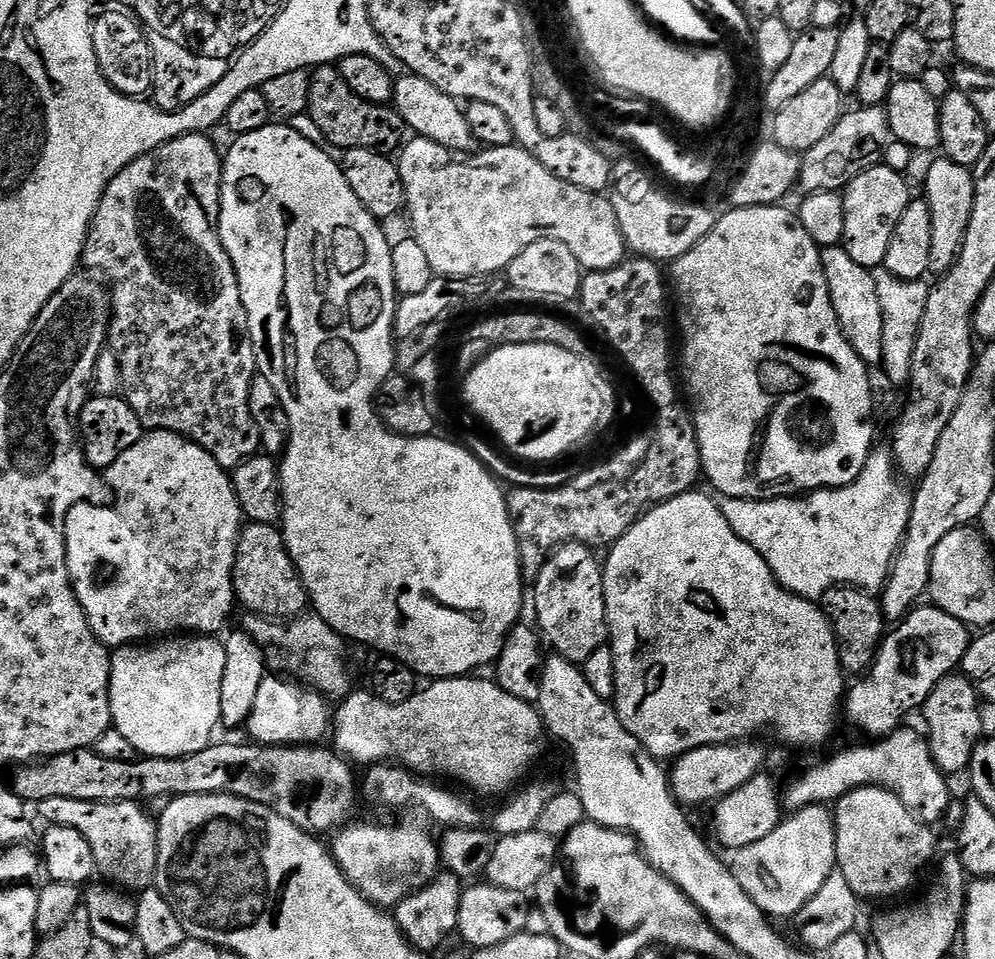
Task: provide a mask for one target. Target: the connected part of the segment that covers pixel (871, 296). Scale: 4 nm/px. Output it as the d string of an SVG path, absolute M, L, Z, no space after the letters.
M842 246L822 248L818 252L822 270L826 274L826 286L834 314L858 358L869 366L879 365L882 361L882 302L878 302L878 290L874 278L866 266L858 266Z

